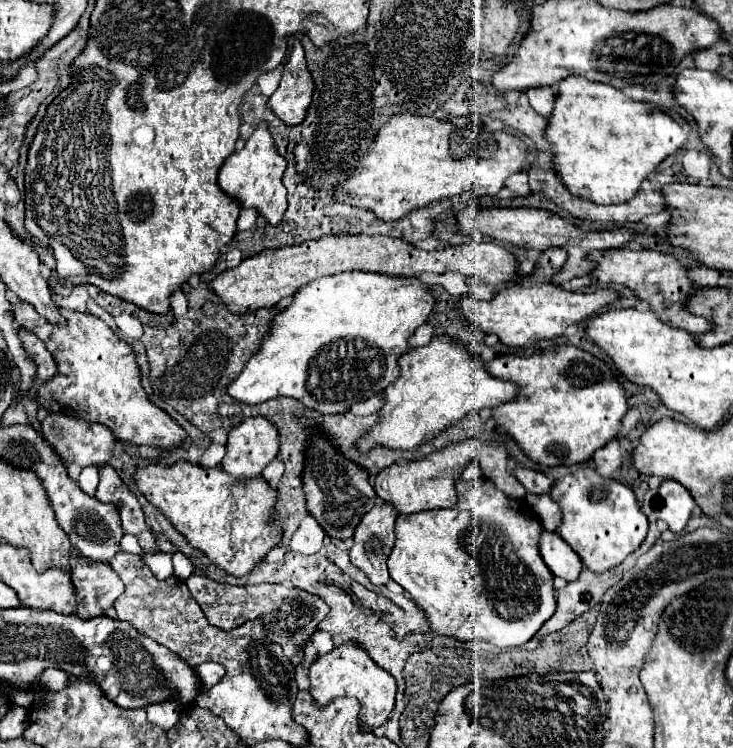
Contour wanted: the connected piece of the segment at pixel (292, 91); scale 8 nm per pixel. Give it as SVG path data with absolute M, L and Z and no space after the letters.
M301 41L293 43L289 61L283 67L281 83L277 91L269 97L269 107L287 125L299 125L311 105L313 81L305 63L305 53Z

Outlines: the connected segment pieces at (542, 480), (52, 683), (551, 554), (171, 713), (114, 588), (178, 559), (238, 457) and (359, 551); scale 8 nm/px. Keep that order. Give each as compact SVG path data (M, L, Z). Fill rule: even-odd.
M523 465L515 467L515 477L525 485L527 493L545 493L553 485L553 479L549 479L547 475L533 471L533 469L527 469Z
M47 669L47 671L43 671L41 681L49 683L49 689L53 689L53 691L61 691L65 685L69 685L69 675L59 669Z
M543 531L539 539L539 551L545 565L555 577L561 577L565 581L573 581L579 577L583 563L579 555L557 533Z
M165 701L165 703L159 703L159 705L149 705L147 707L147 719L151 725L157 725L161 729L171 729L177 719L179 719L179 705L175 701Z
M77 553L71 555L69 563L71 579L77 591L75 615L79 615L81 619L105 615L113 601L123 593L123 581L109 565L89 561L85 557L77 559Z
M177 551L175 553L175 575L177 575L177 579L183 579L185 581L191 573L193 573L191 561L181 551Z
M249 417L231 429L227 439L227 455L221 461L225 473L235 479L257 477L277 457L277 427L265 417Z
M377 503L353 533L351 563L357 565L375 585L389 581L387 557L395 543L395 519L397 513L389 503Z

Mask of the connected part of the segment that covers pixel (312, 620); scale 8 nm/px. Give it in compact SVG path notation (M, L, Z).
M195 573L185 583L193 599L201 605L211 625L233 629L237 625L243 625L249 619L261 619L265 627L265 637L281 645L289 661L293 661L295 653L311 641L319 623L329 615L329 605L321 597L309 595L307 591L297 591L297 587L289 587L289 585L261 583L261 585L233 587L233 585L217 583L205 575L195 575Z

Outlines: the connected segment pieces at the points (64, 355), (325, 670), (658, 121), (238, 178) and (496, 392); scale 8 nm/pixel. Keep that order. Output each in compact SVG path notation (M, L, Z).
M29 303L11 307L11 311L21 327L35 333L45 343L57 363L55 377L39 391L39 401L49 407L49 411L55 411L57 407L57 411L65 411L67 415L101 423L125 443L157 449L177 449L185 443L185 429L147 399L147 393L141 387L141 371L133 349L119 339L109 325L93 315L67 309L61 309L67 325L53 325L39 317Z
M343 643L341 647L335 647L327 655L317 657L309 667L309 677L311 677L309 691L313 699L321 705L327 705L333 697L339 695L359 699L361 703L359 723L363 731L373 731L375 727L383 725L395 707L395 693L397 693L395 679L377 663L373 663L367 651L363 647L357 647L355 643Z
M567 77L557 87L557 105L549 119L547 139L551 141L551 149L555 153L555 169L561 175L565 187L577 197L591 199L593 203L601 205L613 205L633 199L641 183L659 169L661 161L683 147L687 135L681 133L679 121L675 121L671 115L667 115L653 103L627 99L623 91L617 91L607 83Z
M261 121L245 147L241 151L235 151L221 167L219 171L219 187L241 199L243 207L255 207L269 223L279 223L285 209L287 209L287 189L283 187L283 173L285 173L285 159L277 153L277 147L273 143L273 137L267 129L267 123Z
M447 335L435 337L425 347L409 349L401 359L401 375L385 389L385 405L379 411L379 423L357 441L361 451L375 445L391 449L415 449L425 439L435 437L445 427L461 421L467 413L485 407L499 407L521 393L513 381L489 375L487 363L471 353L469 345Z

